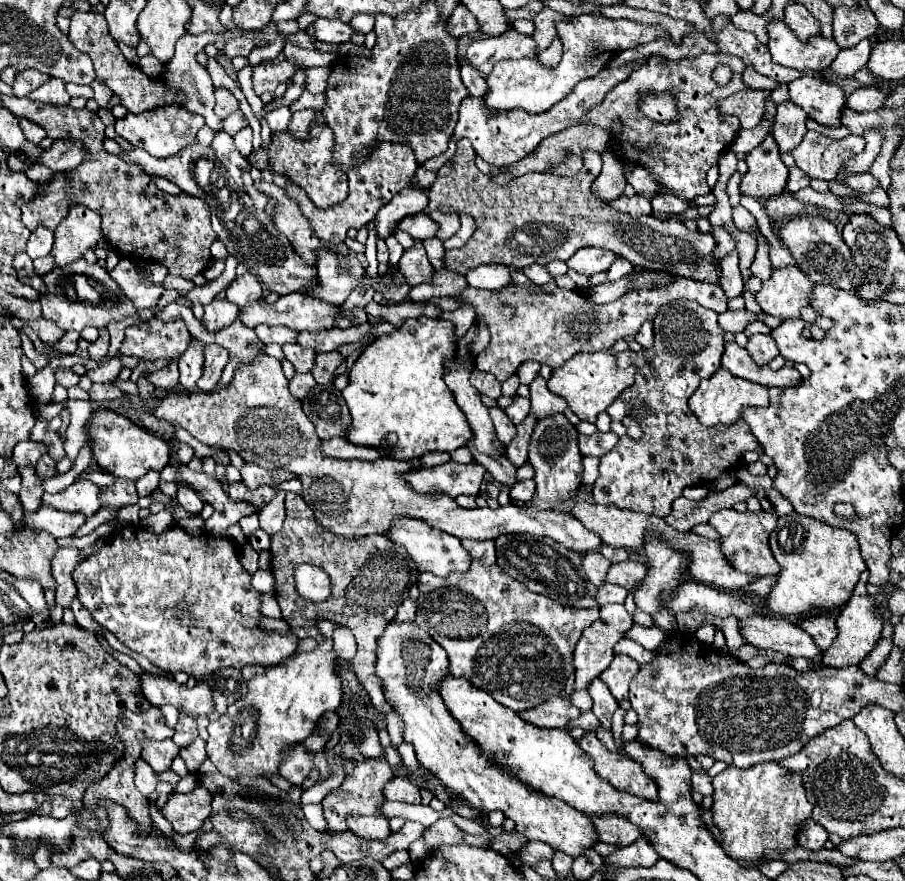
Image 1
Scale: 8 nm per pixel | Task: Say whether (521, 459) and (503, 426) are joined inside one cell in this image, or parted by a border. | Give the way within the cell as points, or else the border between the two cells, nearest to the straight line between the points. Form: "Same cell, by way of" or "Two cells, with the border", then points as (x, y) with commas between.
Two cells, with the border (504, 448), (508, 447), (512, 443), (512, 440), (514, 440), (514, 438), (517, 436), (516, 425)

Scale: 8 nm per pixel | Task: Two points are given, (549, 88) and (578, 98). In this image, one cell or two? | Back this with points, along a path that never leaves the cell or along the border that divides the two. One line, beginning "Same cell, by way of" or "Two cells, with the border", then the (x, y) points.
Two cells, with the border (500, 112), (522, 109), (530, 114), (543, 114), (546, 110), (550, 110), (554, 104), (566, 98), (580, 82), (597, 76), (608, 65)

